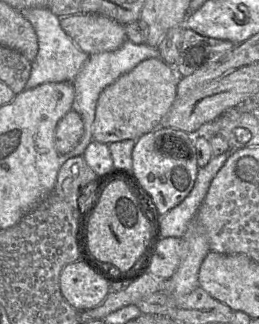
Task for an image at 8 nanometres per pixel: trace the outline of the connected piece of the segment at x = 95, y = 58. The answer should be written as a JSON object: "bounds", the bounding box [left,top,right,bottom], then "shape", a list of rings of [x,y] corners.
{"bounds":[62,40,161,162],"shape":[[[126,40],[124,44],[115,51],[89,55],[72,81],[75,96],[71,109],[80,114],[84,123],[84,134],[71,152],[62,155],[63,162],[72,157],[82,156],[85,149],[92,141],[92,126],[95,119],[97,100],[103,89],[116,81],[121,75],[131,71],[142,61],[150,58],[161,58],[158,47],[151,47],[146,44],[137,45],[129,40]]]}

